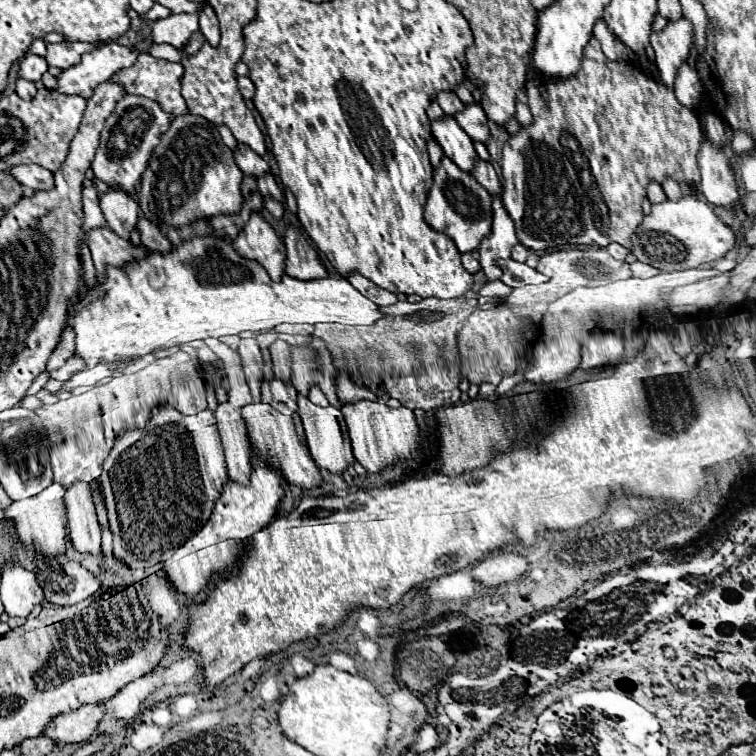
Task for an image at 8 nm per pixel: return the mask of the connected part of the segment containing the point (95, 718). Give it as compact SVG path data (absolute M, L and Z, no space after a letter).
M85 704L77 712L55 716L43 730L43 736L55 744L79 744L95 734L101 718L105 714L103 704Z

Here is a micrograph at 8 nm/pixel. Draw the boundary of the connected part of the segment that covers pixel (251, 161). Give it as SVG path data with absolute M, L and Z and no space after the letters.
M239 144L237 150L235 150L235 160L237 160L237 166L247 174L247 176L263 176L267 174L269 170L269 164L263 156L259 156L257 152L253 152L249 146L245 144Z

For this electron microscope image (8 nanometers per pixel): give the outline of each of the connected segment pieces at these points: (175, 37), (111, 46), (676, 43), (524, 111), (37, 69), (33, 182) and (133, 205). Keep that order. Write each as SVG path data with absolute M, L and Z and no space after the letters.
M173 14L165 20L157 20L153 26L153 42L167 42L183 46L199 28L199 14Z
M107 42L97 50L83 54L81 62L69 70L63 70L59 80L61 94L77 94L83 98L91 98L93 90L101 84L111 80L111 76L123 68L133 66L139 56L139 48L131 44L117 44Z
M679 18L677 22L669 22L663 30L651 34L651 46L655 50L655 60L659 68L657 80L665 86L673 86L677 68L685 62L689 48L693 44L695 32L693 24L687 18Z
M517 98L517 122L521 126L525 126L525 124L531 124L531 120L533 120L533 116L531 116L529 106Z
M27 54L21 62L21 70L19 70L19 76L21 78L27 78L31 82L37 82L41 80L41 76L47 72L47 60L43 56L37 56L37 54Z
M27 164L11 168L11 176L19 180L23 186L31 190L49 190L53 188L53 172L39 166L39 164Z
M127 192L101 194L101 210L107 218L107 228L129 238L139 218L139 204Z

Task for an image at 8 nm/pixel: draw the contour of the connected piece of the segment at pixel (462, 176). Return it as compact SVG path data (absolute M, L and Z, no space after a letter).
M443 156L443 164L435 170L435 184L427 194L425 220L429 220L429 226L437 228L437 232L445 232L455 242L461 254L473 252L481 244L483 236L489 236L491 232L493 222L491 202L493 196L473 178L473 174L463 172L461 168L457 168L457 164Z

